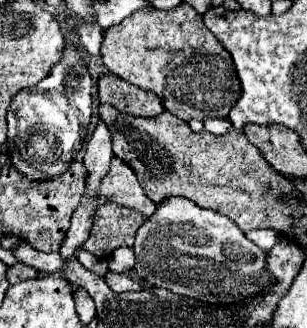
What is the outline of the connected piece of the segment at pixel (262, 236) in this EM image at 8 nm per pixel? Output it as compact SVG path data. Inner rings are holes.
M258 229L252 230L250 233L246 233L248 239L252 239L252 243L256 243L260 249L264 249L266 253L272 249L272 245L276 241L280 241L280 233L272 233L272 229Z

